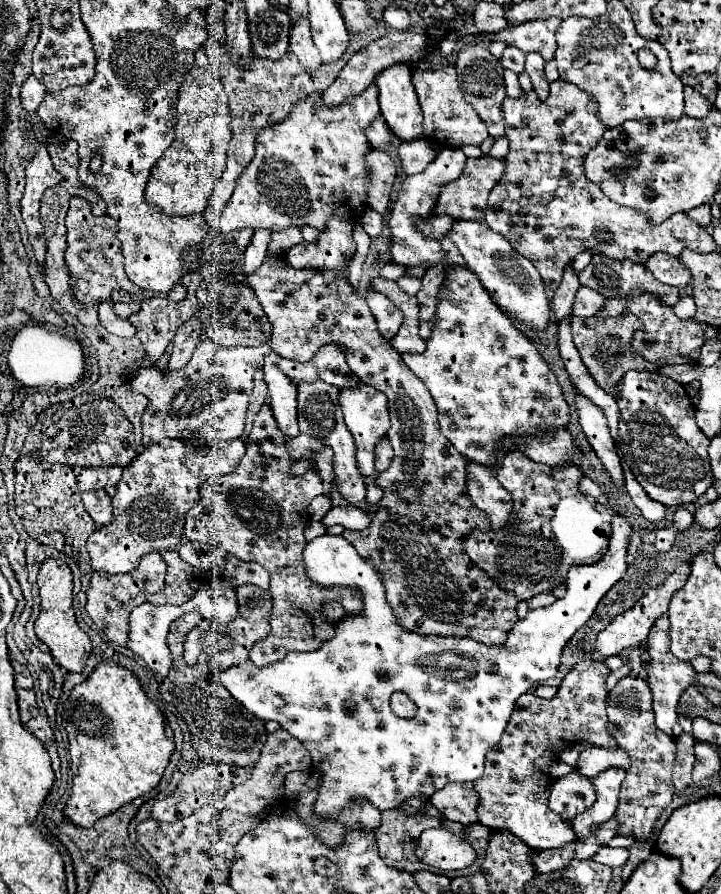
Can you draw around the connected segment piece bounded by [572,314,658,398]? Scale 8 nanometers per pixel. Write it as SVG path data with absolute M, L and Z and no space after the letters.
M628 314L628 316L620 316L620 318L596 318L596 322L592 318L572 318L572 336L574 336L574 344L582 356L584 366L588 368L590 376L596 380L596 384L600 388L604 388L608 394L612 394L614 398L620 396L620 392L616 390L616 386L622 382L624 374L628 370L648 370L654 372L658 368L658 364L648 362L640 352L634 352L630 348L632 336L634 332L642 330L642 324L636 316Z

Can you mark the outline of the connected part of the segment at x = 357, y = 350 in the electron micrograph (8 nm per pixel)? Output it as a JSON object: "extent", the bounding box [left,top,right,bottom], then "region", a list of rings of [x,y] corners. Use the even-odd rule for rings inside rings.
{"extent":[248,256,520,646],"region":[[[284,256],[266,258],[264,264],[248,274],[248,282],[252,290],[256,292],[258,302],[262,304],[270,324],[272,324],[272,338],[270,346],[272,350],[288,360],[308,362],[320,346],[324,344],[338,344],[346,352],[346,360],[350,370],[358,376],[362,384],[368,384],[376,390],[382,390],[388,398],[388,412],[390,412],[390,430],[388,440],[394,448],[394,460],[388,470],[376,476],[376,484],[384,490],[384,498],[378,504],[380,510],[374,514],[372,524],[366,530],[350,532],[344,530],[344,538],[358,550],[362,558],[368,558],[378,572],[382,574],[382,580],[386,584],[386,598],[392,610],[396,612],[398,620],[406,630],[418,632],[418,634],[438,634],[438,636],[470,636],[476,642],[500,646],[506,642],[508,632],[518,622],[516,616],[516,604],[520,602],[514,594],[502,590],[492,578],[486,576],[462,550],[462,538],[466,538],[472,530],[490,530],[488,516],[474,506],[474,502],[468,496],[466,490],[466,458],[450,446],[448,438],[442,438],[442,432],[438,430],[438,418],[434,410],[434,402],[430,398],[430,392],[410,370],[406,370],[400,352],[378,334],[374,316],[370,314],[370,308],[366,300],[354,290],[354,286],[348,280],[348,264],[340,270],[320,270],[306,266],[302,270],[292,268],[286,264]],[[418,476],[426,476],[426,482],[420,482]],[[394,482],[418,482],[422,494],[418,496],[418,502],[412,502],[406,506],[406,502],[398,502],[394,498],[392,484]]]}

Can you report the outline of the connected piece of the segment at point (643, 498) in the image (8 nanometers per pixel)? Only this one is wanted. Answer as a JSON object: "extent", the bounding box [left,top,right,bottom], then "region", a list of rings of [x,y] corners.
{"extent":[622,458,666,522],"region":[[[622,458],[622,468],[624,468],[624,482],[626,482],[626,492],[630,494],[630,498],[632,498],[632,502],[634,502],[634,506],[642,512],[642,516],[646,518],[646,520],[650,520],[650,522],[660,522],[660,520],[664,520],[664,516],[666,516],[666,506],[662,506],[660,502],[654,502],[646,492],[644,492],[644,488],[636,482],[636,478],[634,478],[634,474],[630,472],[630,468],[626,466],[626,462],[624,462],[624,458]]]}

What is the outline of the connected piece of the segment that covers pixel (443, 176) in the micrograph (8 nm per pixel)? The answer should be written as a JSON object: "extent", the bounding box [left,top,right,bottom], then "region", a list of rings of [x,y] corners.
{"extent":[388,148,466,266],"region":[[[444,148],[424,172],[406,176],[396,200],[390,206],[392,210],[388,216],[388,228],[390,228],[390,238],[392,238],[392,246],[390,246],[392,262],[396,262],[396,264],[418,262],[418,264],[432,266],[434,262],[440,262],[444,258],[444,254],[440,250],[440,240],[422,238],[422,234],[418,234],[418,230],[414,230],[414,222],[418,218],[426,218],[430,214],[430,210],[436,204],[436,198],[440,196],[440,188],[454,182],[462,174],[464,164],[466,164],[466,156],[460,148]]]}

